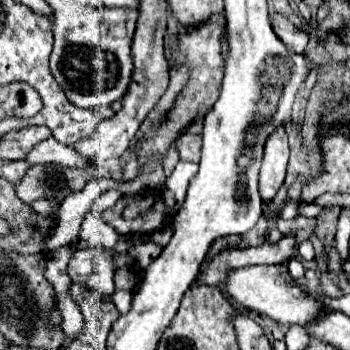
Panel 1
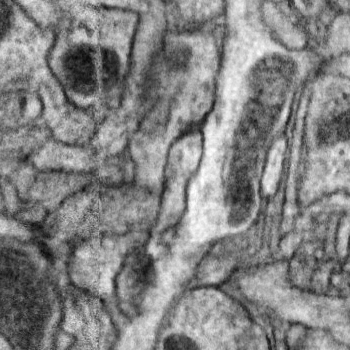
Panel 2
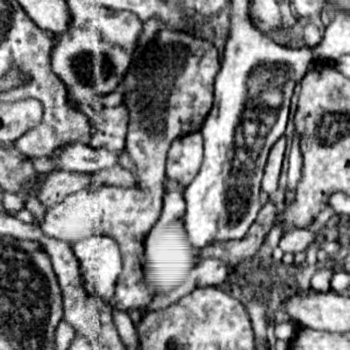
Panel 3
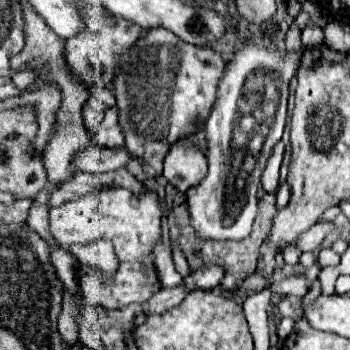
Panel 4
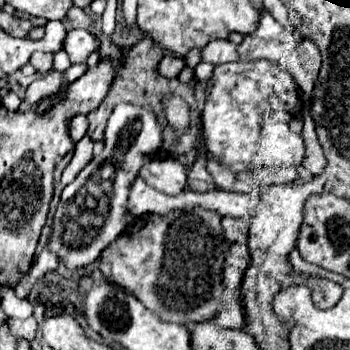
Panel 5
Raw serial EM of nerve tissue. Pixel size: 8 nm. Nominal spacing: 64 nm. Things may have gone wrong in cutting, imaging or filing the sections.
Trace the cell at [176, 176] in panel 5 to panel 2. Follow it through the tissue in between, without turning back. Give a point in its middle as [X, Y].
[186, 153]

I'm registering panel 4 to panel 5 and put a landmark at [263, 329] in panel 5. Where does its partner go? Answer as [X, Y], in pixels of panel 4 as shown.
[54, 45]

